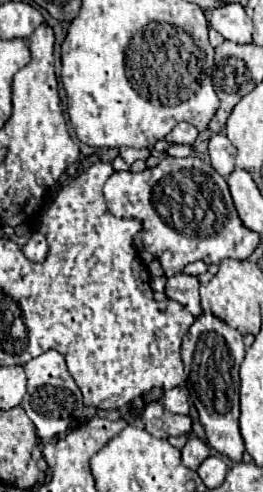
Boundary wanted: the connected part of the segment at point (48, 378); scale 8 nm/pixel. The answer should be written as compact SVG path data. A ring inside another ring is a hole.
M47 351L25 363L25 373L27 373L27 393L23 397L21 407L25 409L27 417L35 423L39 437L43 441L51 441L55 435L65 433L69 425L81 417L83 411L81 391L75 385L71 373L67 371L63 355L57 351Z

